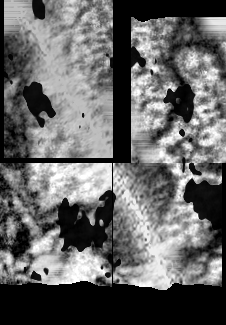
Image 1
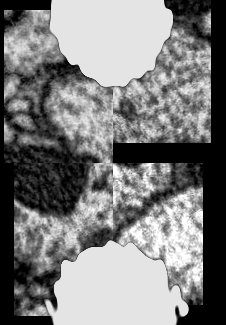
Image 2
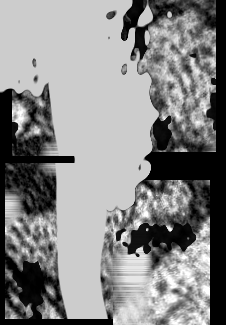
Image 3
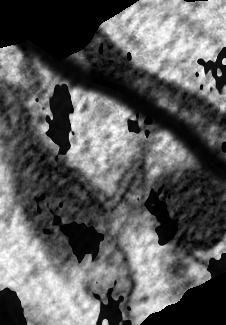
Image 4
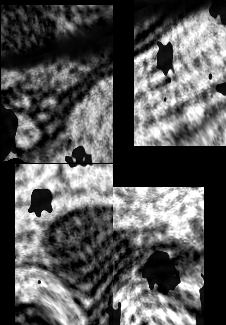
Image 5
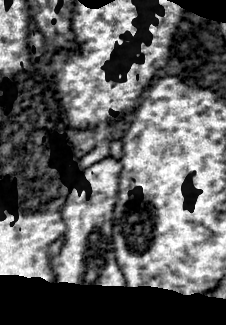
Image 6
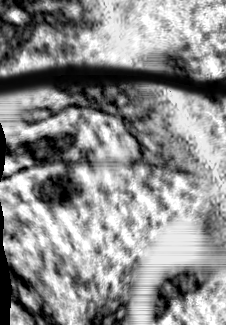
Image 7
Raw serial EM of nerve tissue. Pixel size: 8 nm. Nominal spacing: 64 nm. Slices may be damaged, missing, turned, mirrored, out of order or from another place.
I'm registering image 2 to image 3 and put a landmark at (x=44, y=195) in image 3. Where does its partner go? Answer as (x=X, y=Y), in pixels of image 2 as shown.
(x=57, y=192)

